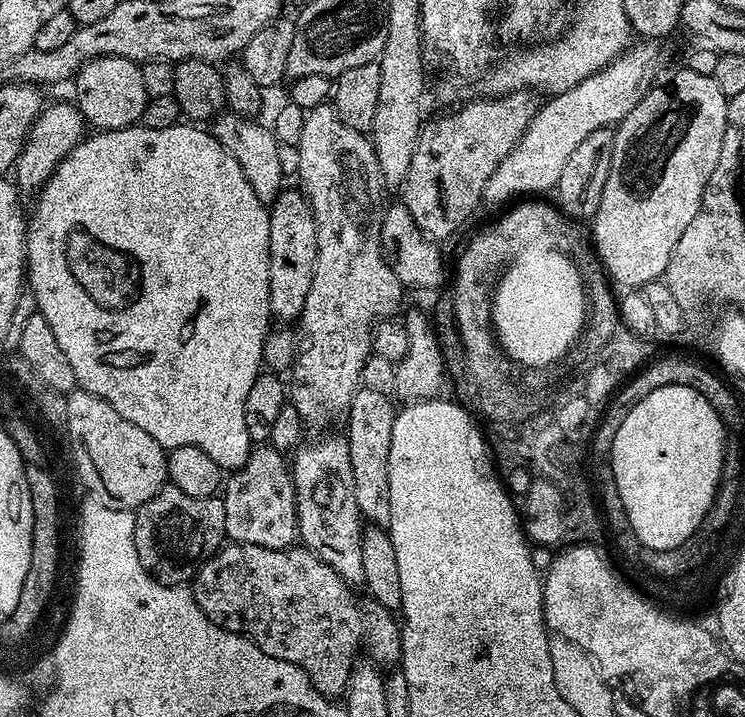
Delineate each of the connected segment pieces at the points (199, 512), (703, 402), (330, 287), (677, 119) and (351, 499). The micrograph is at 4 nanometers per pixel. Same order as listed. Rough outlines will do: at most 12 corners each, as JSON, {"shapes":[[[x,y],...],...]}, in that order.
{"shapes":[[[166,486],[135,509],[134,546],[161,584],[184,586],[219,552],[219,495]],[[662,386],[611,433],[641,549],[701,531],[726,451],[721,413]],[[329,102],[297,152],[318,254],[290,403],[347,417],[406,288],[371,139]],[[684,66],[615,125],[590,239],[621,289],[667,273],[729,97]],[[347,435],[290,464],[298,540],[349,586],[362,517]]]}

